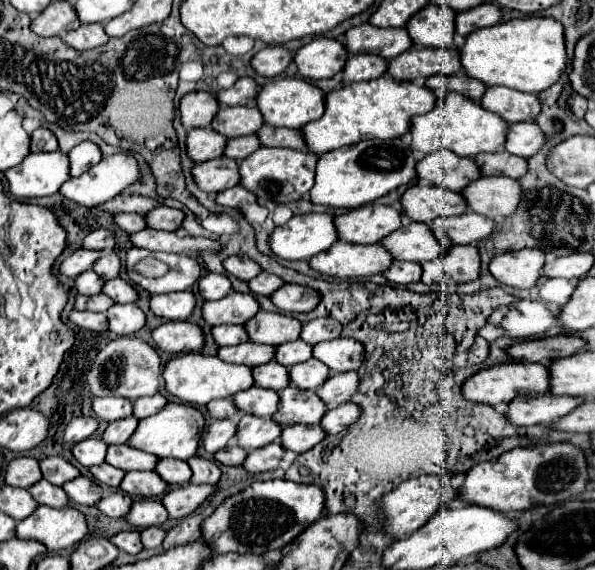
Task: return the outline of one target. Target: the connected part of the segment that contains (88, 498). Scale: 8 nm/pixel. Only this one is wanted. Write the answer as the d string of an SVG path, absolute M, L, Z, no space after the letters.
M77 477L65 483L63 489L71 501L81 505L97 505L97 499L103 497L103 487L99 483L93 483L89 477Z

